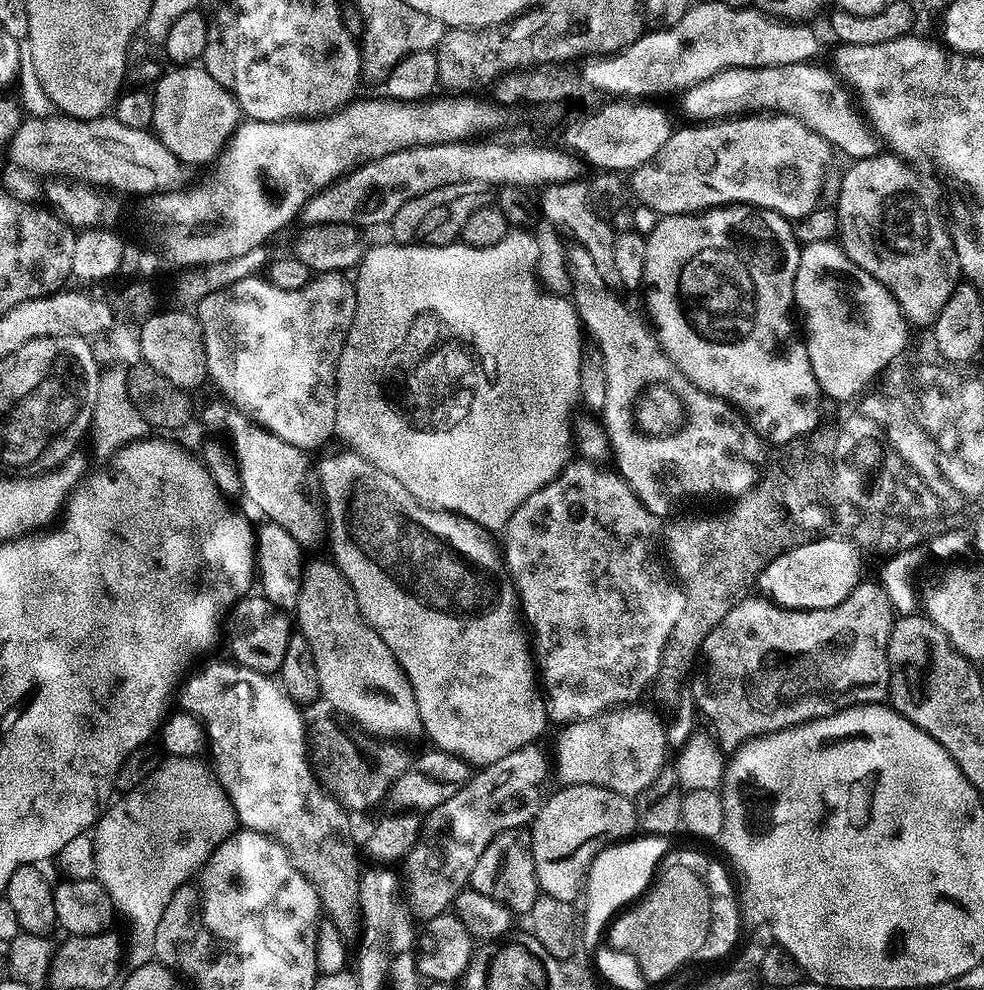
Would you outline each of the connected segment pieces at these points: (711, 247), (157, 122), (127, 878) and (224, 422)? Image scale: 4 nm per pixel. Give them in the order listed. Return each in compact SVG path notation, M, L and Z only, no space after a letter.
M747 206L711 209L695 215L661 215L652 232L646 236L646 270L644 271L644 284L646 289L648 288L649 313L647 312L647 315L650 320L650 315L652 315L651 323L654 325L654 335L667 356L690 378L690 382L697 384L704 392L717 396L719 400L727 400L729 404L739 409L749 426L760 435L761 440L769 445L780 444L779 446L787 446L792 441L800 439L801 436L807 436L813 428L817 427L820 420L818 404L820 400L822 401L822 393L812 373L804 341L799 335L792 336L792 316L794 320L796 298L794 282L800 261L801 247L798 243L796 244L791 227L793 228L793 225L777 212Z
M176 66L165 71L154 84L152 101L155 136L168 147L185 166L208 164L227 147L236 128L242 123L242 113L236 97L214 82L203 66Z
M168 758L163 762L157 763L137 788L127 789L117 804L109 803L101 811L92 836L98 858L96 879L107 890L115 909L134 919L137 930L145 932L145 936L135 938L135 945L130 948L128 960L134 966L153 963L152 936L158 930L158 922L162 922L162 914L170 898L174 898L178 889L200 871L210 854L214 854L214 850L222 846L222 842L226 842L226 838L230 838L238 828L234 806L207 763L200 764L199 759L175 758Z
M224 398L210 401L201 412L199 409L198 420L210 431L224 431L232 439L230 453L241 476L243 499L248 499L264 515L265 521L282 526L282 530L286 530L286 534L290 534L290 538L294 538L294 542L298 542L305 550L311 550L320 539L325 539L326 509L320 491L320 477L316 475L313 461L308 461L309 453L305 449L290 446L290 442L282 442L282 438L270 434L270 430L266 430L260 424L255 424L249 416Z

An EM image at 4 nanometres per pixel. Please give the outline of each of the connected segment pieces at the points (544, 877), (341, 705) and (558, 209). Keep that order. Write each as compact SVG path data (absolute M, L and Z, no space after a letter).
M569 784L560 790L545 799L540 813L530 825L534 870L543 895L576 902L585 891L585 881L596 856L609 845L628 840L637 831L638 808L629 797L593 784Z
M309 559L305 563L302 590L298 594L294 620L298 630L314 650L314 666L318 666L320 695L325 701L328 699L338 711L345 712L352 720L357 720L360 723L357 725L363 731L376 738L402 738L400 736L404 734L421 731L418 702L414 702L410 682L398 666L394 654L390 654L390 646L386 646L386 642L382 642L382 638L378 638L375 630L362 618L358 610L358 598L354 598L350 582L346 582L346 578L331 559Z
M578 179L547 185L540 196L540 212L544 215L541 217L561 234L572 232L573 238L576 239L573 241L584 248L586 254L590 254L590 258L594 258L594 266L598 266L598 274L602 274L602 282L606 282L609 286L616 286L620 283L618 269L614 266L614 250L618 232L596 213L596 208L592 205L593 189L584 183L583 179Z

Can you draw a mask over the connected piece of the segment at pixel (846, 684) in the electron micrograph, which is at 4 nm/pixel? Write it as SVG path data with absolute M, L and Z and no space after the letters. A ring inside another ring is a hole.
M875 579L867 580L857 584L838 606L826 610L794 612L779 608L766 598L749 598L738 602L724 621L710 630L700 648L700 673L698 668L691 677L692 696L696 699L695 711L708 719L711 735L722 753L731 754L759 736L797 728L858 704L881 703L889 695L888 643L894 609L884 585Z

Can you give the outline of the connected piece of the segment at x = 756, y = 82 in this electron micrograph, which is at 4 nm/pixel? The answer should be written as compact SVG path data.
M819 63L768 66L766 68L731 68L706 78L682 92L684 112L692 122L707 122L735 118L745 114L779 114L798 118L814 134L826 138L837 153L849 156L849 161L879 156L882 140L872 131L862 115L847 84L831 67L819 68Z

